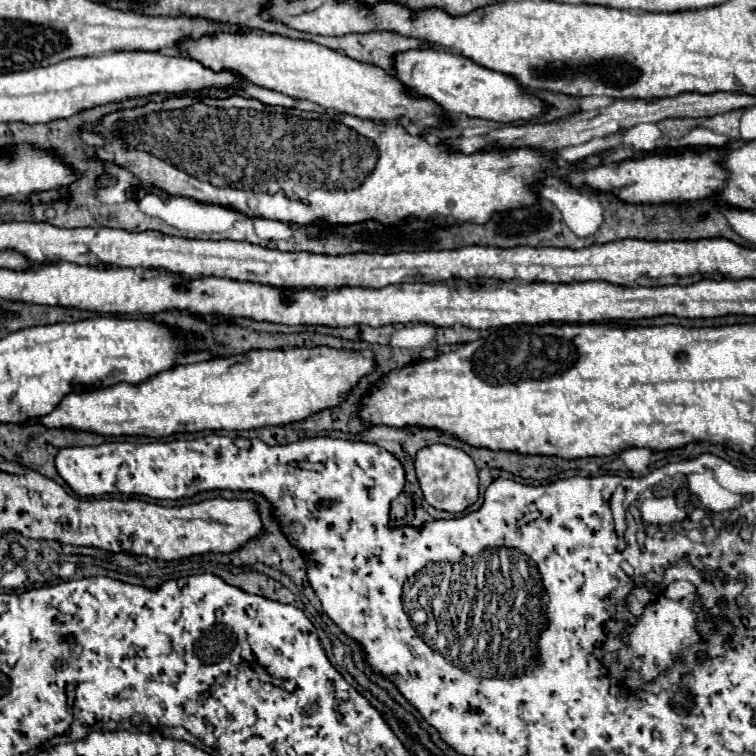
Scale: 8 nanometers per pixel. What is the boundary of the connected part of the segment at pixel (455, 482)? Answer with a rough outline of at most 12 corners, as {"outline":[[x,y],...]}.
{"outline":[[445,444],[417,452],[425,500],[463,512],[477,500],[477,466]]}

